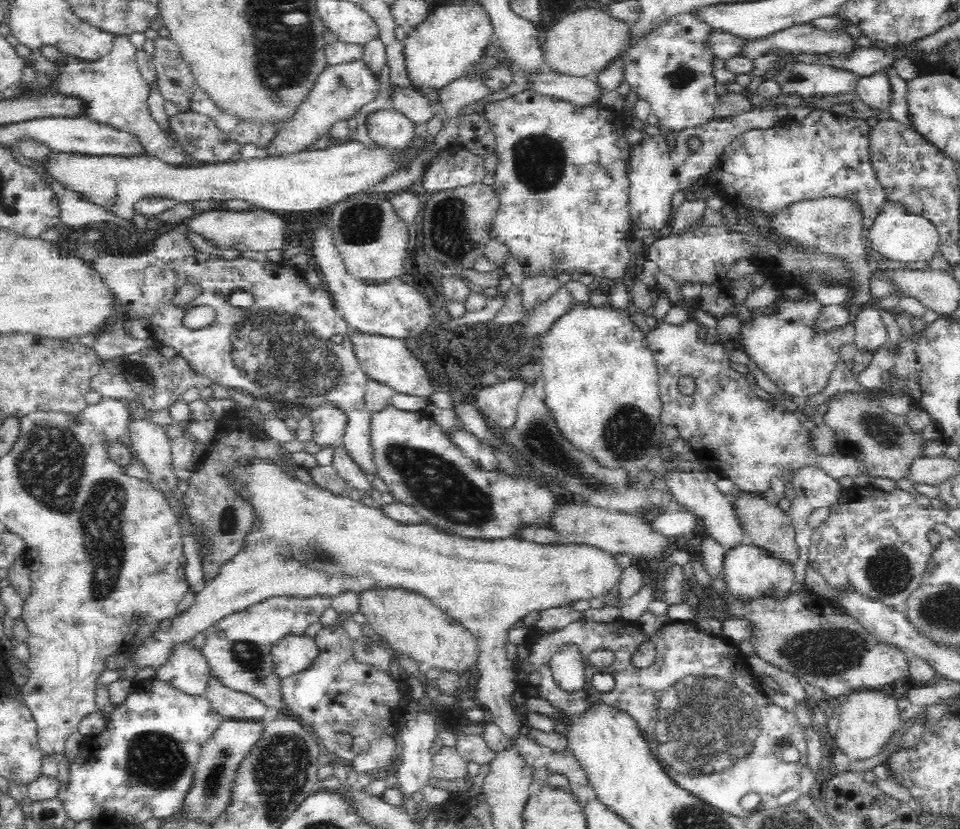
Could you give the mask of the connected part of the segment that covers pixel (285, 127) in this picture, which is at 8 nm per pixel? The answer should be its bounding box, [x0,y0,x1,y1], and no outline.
[268,59,382,155]

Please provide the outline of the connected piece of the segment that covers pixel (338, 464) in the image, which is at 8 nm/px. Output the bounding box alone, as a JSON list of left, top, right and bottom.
[333,447,374,494]

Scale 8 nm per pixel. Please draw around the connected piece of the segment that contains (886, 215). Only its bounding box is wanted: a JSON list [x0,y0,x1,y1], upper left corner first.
[869,200,941,260]

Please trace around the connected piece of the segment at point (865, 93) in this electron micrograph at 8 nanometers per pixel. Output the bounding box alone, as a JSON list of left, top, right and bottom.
[856,69,892,111]

